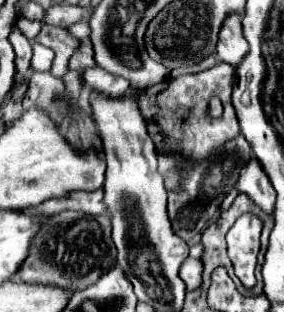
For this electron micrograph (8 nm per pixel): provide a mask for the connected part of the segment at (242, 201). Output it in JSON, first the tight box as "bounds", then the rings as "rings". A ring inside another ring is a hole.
{"bounds":[202,195,258,296],"rings":[[[238,195],[238,197],[234,199],[232,207],[230,207],[228,211],[224,211],[224,213],[220,215],[220,219],[218,219],[216,223],[212,223],[212,225],[202,233],[202,243],[204,243],[204,247],[206,247],[204,257],[202,257],[204,267],[206,267],[206,269],[204,269],[204,285],[202,285],[202,289],[208,289],[208,275],[210,275],[216,267],[225,267],[236,284],[238,291],[245,296],[250,295],[250,291],[242,285],[233,273],[233,265],[228,257],[226,244],[226,233],[228,233],[228,229],[234,225],[234,221],[236,221],[242,213],[246,213],[246,211],[250,211],[250,209],[258,209],[258,207],[250,201],[248,195]]]}

